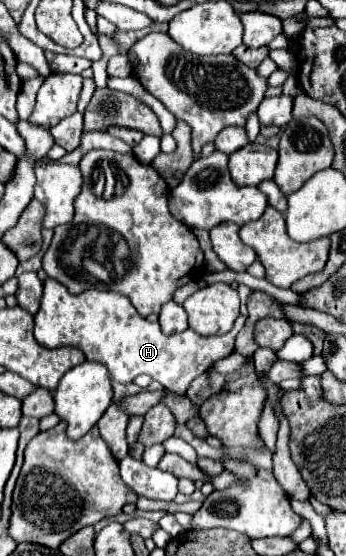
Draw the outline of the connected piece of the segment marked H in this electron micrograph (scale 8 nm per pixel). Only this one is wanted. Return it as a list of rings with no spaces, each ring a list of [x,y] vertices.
[[[47,277],[43,285],[41,307],[35,313],[35,339],[39,345],[47,349],[75,345],[89,361],[107,365],[113,381],[131,383],[137,375],[147,373],[177,395],[185,395],[191,381],[205,373],[211,363],[233,353],[235,337],[245,325],[245,317],[237,317],[233,329],[225,335],[203,337],[193,329],[185,329],[177,335],[165,335],[159,323],[143,319],[125,295],[99,289],[87,289],[79,295],[71,295],[65,285],[51,277]]]

